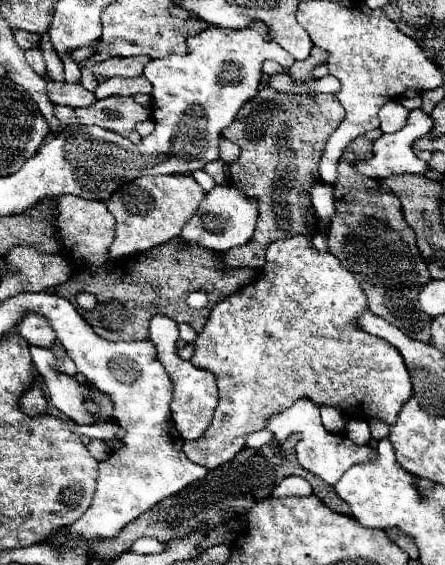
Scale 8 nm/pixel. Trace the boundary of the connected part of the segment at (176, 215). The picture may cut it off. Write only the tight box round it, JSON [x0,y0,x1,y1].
[106,175,204,259]

